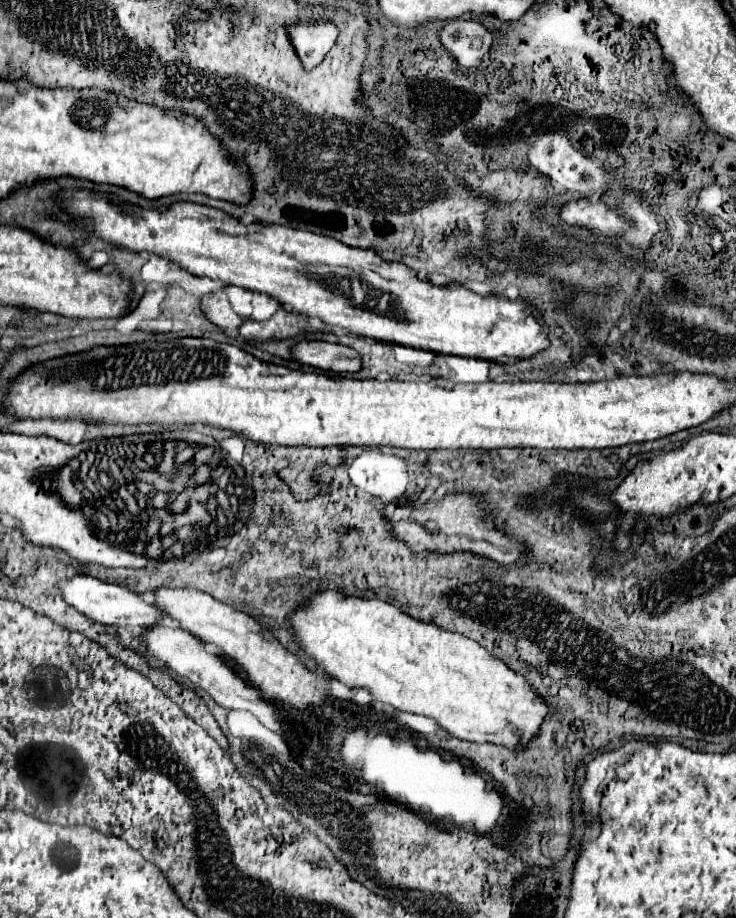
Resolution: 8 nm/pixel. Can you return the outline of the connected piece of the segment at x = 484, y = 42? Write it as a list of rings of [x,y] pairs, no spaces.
[[[454,19],[440,31],[442,45],[464,67],[476,67],[492,45],[492,35],[472,19]]]

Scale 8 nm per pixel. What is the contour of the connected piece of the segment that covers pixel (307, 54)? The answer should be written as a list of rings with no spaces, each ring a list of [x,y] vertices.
[[[318,23],[318,25],[296,25],[288,29],[292,35],[292,43],[296,53],[300,55],[304,67],[316,67],[330,47],[336,41],[338,29],[334,23]]]

